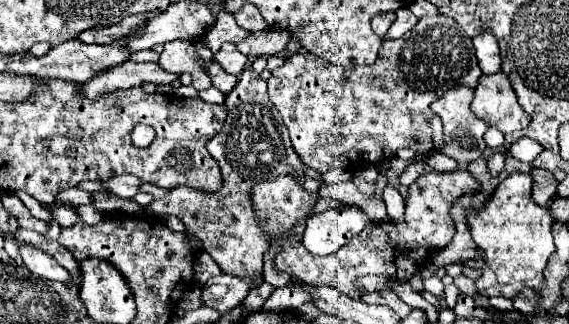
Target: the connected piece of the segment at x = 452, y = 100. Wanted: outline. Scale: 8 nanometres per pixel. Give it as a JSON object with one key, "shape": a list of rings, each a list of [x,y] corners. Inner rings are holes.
{"shape":[[[457,86],[449,92],[445,92],[441,98],[437,98],[433,104],[431,104],[431,110],[441,116],[443,120],[443,128],[445,128],[445,144],[441,146],[441,154],[457,160],[459,166],[467,166],[469,162],[477,160],[483,150],[487,148],[485,146],[485,140],[483,140],[483,134],[487,132],[487,124],[477,118],[471,110],[469,110],[469,104],[473,100],[473,88],[465,88],[465,86]]]}

